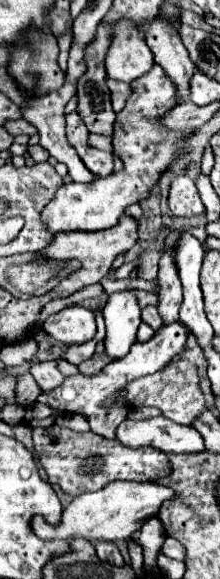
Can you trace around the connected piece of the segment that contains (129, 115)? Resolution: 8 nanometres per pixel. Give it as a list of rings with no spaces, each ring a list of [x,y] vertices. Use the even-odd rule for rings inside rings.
[[[154,65],[146,75],[134,79],[134,83],[130,83],[130,89],[132,95],[126,99],[124,109],[116,115],[112,135],[114,153],[120,153],[124,167],[104,179],[96,179],[84,185],[66,183],[64,187],[60,187],[60,191],[42,211],[42,221],[52,233],[102,231],[114,227],[124,209],[148,199],[150,191],[158,185],[162,173],[174,167],[178,157],[188,151],[188,147],[180,147],[180,143],[190,135],[194,135],[194,131],[174,131],[162,123],[162,117],[178,103],[176,101],[178,89],[166,75],[166,71]]]

